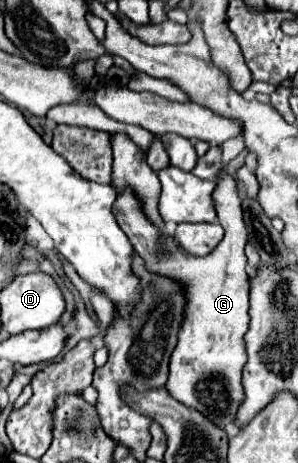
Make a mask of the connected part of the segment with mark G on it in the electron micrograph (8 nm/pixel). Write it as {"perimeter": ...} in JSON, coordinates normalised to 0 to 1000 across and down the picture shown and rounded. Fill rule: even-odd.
{"perimeter":[[[755,367],[735,371],[715,432],[728,445],[728,475],[748,488],[755,510],[742,527],[688,557],[614,544],[581,510],[540,514],[540,501],[493,471],[480,436],[440,406],[393,419],[379,467],[440,518],[453,544],[483,559],[493,583],[594,605],[621,626],[621,687],[594,721],[594,747],[574,765],[567,821],[554,838],[587,864],[661,881],[748,924],[789,907],[795,881],[815,868],[809,799],[829,782],[815,726],[836,708],[836,596],[822,587],[829,497],[815,484],[795,393]]]}

